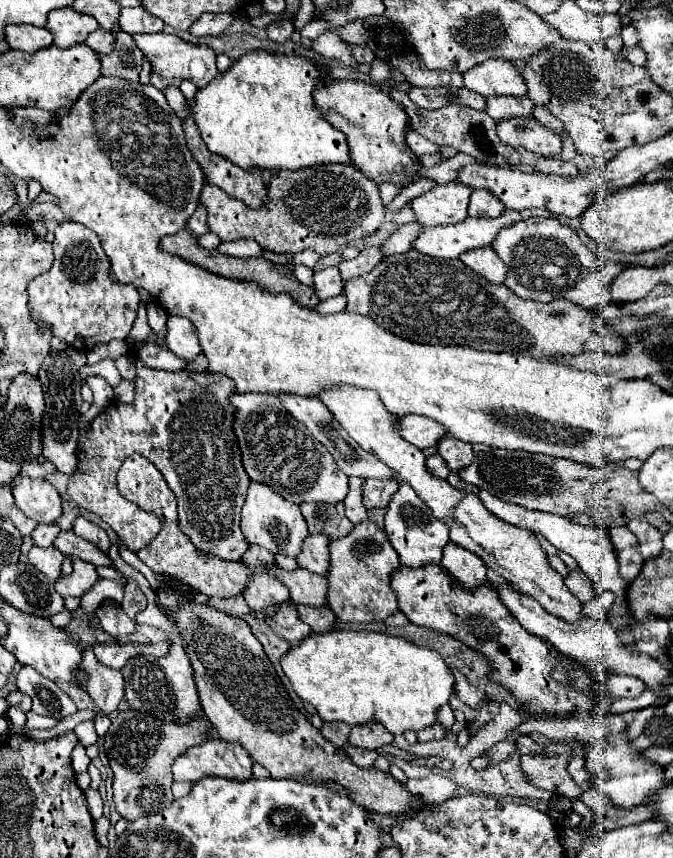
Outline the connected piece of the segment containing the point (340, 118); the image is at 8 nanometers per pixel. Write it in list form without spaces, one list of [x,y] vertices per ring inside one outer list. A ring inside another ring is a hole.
[[[329,81],[327,85],[319,85],[313,93],[317,107],[323,111],[325,119],[339,131],[345,133],[347,145],[351,151],[353,165],[371,181],[377,183],[393,183],[397,187],[407,187],[419,181],[419,159],[413,155],[409,145],[405,145],[405,133],[409,131],[409,115],[397,101],[393,101],[387,93],[383,93],[377,85],[365,81]]]

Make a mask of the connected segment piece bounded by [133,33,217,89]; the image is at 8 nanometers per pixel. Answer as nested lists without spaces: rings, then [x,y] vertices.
[[[167,33],[135,35],[133,39],[135,39],[137,47],[145,53],[145,57],[151,61],[153,69],[157,69],[163,77],[189,79],[199,89],[203,89],[205,85],[209,85],[217,77],[217,65],[215,65],[217,53],[213,53],[213,49],[209,49],[207,45],[193,45],[193,43],[179,39],[177,35],[167,35]]]

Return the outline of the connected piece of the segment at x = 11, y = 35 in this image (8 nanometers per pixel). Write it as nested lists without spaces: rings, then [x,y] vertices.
[[[9,25],[9,27],[5,27],[5,41],[11,45],[11,49],[23,51],[23,53],[35,53],[39,49],[53,45],[51,33],[47,29],[41,29],[35,25]]]

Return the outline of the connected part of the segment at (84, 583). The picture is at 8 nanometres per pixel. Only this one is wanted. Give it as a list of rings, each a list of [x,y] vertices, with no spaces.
[[[69,557],[69,559],[73,563],[73,573],[71,573],[71,577],[57,581],[55,589],[61,597],[69,597],[69,595],[83,597],[83,593],[91,589],[91,585],[99,579],[99,575],[91,563],[85,563],[77,557]]]

